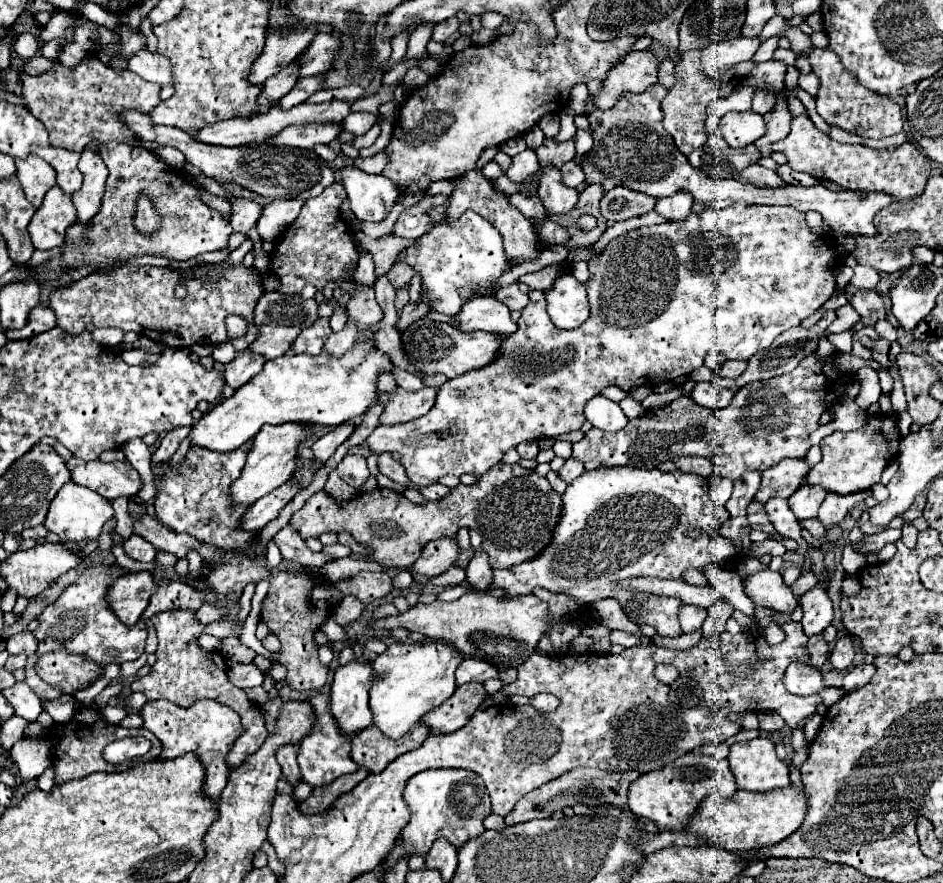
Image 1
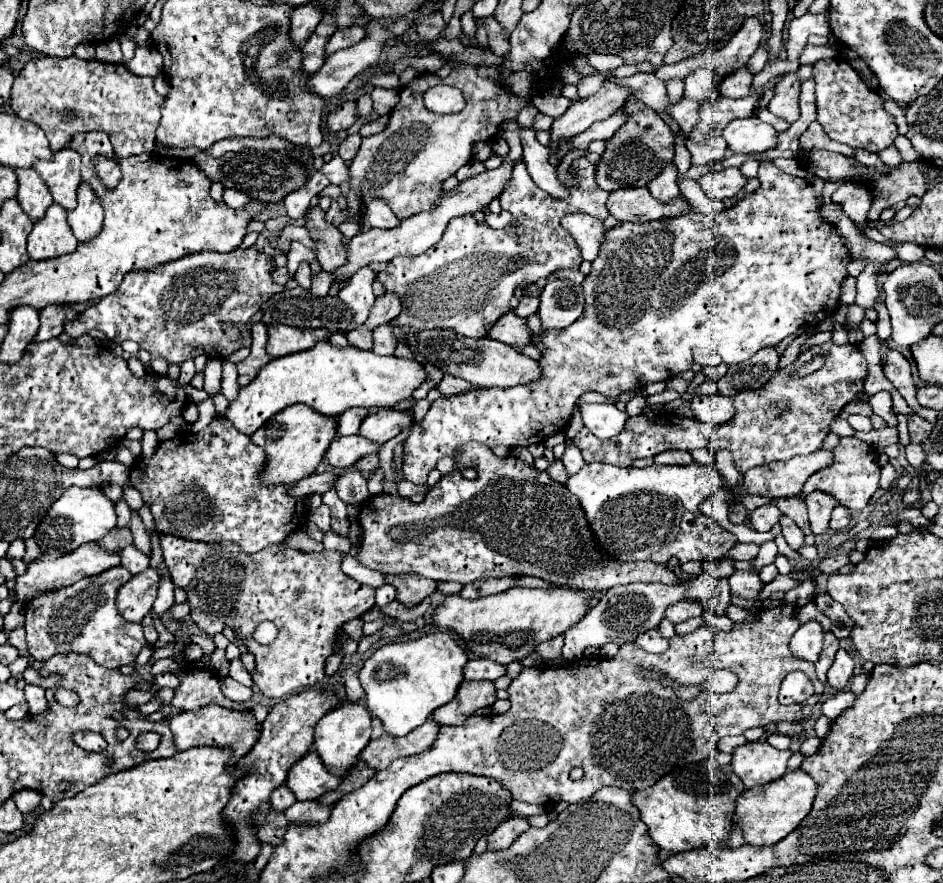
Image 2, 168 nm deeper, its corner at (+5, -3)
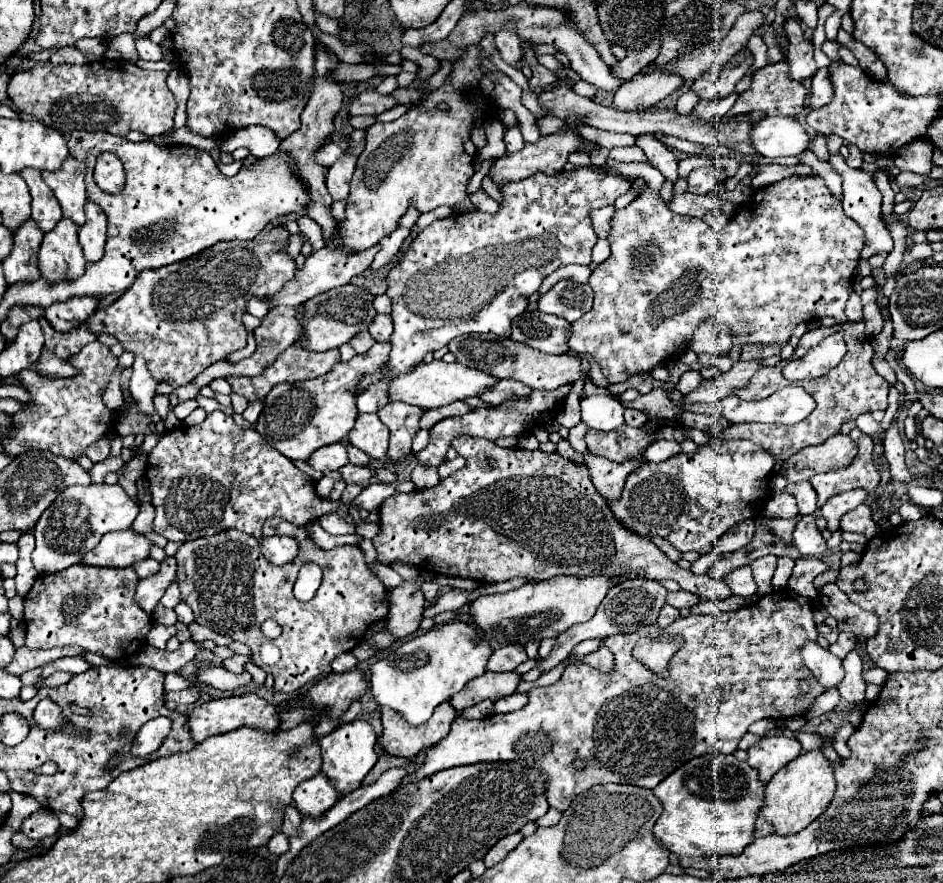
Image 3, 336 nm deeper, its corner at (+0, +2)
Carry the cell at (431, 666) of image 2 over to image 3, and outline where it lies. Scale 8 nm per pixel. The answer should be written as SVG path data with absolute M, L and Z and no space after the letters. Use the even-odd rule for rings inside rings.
M451 621L431 631L411 637L397 651L371 665L371 691L381 707L391 707L405 715L411 725L425 723L437 705L459 693L471 679L487 671L493 647L477 627Z

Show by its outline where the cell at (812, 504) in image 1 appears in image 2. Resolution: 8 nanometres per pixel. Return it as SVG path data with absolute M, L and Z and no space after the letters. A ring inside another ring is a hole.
M812 492L806 496L800 496L808 508L808 518L814 534L824 534L828 530L828 520L830 512L836 506L836 500L828 496L826 492Z

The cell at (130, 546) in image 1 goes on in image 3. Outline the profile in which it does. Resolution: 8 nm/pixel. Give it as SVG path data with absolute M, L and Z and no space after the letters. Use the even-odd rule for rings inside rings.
M149 557L149 559L143 559L141 563L135 563L133 569L137 571L139 579L145 579L145 577L151 577L151 575L155 575L159 571L159 561Z

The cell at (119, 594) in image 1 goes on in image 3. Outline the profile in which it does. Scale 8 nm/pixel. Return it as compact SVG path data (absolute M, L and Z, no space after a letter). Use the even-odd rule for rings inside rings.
M165 557L161 561L161 571L157 575L137 583L135 599L143 607L143 611L153 613L155 605L161 601L163 593L175 581L175 577L177 577L177 561L175 561L175 557Z

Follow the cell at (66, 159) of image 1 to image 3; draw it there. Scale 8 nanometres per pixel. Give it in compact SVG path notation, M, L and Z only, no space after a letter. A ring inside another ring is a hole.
M69 159L63 163L61 171L45 171L43 181L49 185L53 195L57 197L63 217L71 219L77 227L85 223L83 205L87 201L85 197L85 165L77 163L77 159Z

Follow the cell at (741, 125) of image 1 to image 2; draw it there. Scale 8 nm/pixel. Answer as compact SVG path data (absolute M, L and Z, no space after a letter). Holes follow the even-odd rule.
M758 116L732 120L724 130L722 136L732 152L748 154L748 152L764 152L776 146L776 130L762 122Z

